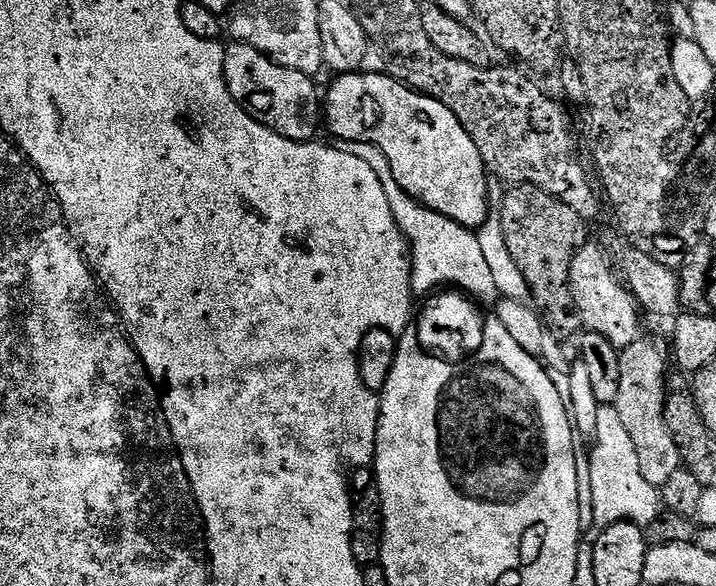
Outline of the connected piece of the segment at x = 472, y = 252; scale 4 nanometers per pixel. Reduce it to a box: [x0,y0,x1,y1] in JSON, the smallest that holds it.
[342,140,496,301]

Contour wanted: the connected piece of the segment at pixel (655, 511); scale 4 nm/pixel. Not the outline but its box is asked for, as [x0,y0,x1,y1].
[586,406,662,530]

